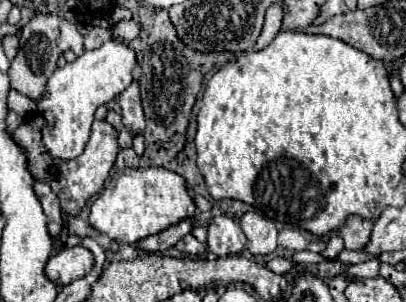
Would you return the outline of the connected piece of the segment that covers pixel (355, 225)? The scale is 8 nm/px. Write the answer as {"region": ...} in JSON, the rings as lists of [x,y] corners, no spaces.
{"region":[[[351,214],[345,222],[345,230],[343,228],[339,230],[339,236],[343,238],[347,250],[361,250],[371,236],[371,228],[373,228],[373,220],[365,220]]]}

